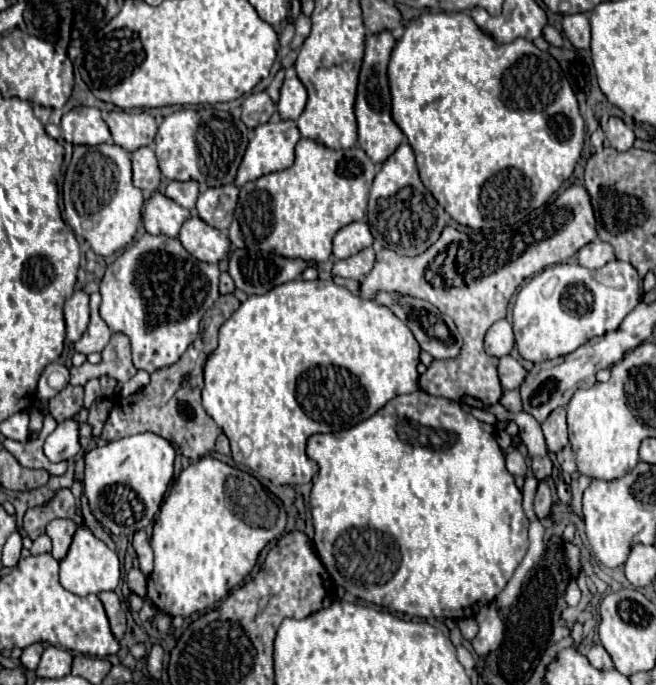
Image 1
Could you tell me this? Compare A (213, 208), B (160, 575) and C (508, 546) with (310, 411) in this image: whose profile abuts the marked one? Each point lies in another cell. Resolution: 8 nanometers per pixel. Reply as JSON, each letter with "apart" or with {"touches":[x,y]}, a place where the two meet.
{"A":"apart","B":{"touches":[252,473]},"C":{"touches":[346,429]}}

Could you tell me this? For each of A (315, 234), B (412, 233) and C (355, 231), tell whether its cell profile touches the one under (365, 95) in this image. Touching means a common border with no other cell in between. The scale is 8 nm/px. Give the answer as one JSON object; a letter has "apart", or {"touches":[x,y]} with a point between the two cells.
{"A":{"touches":[367,155]},"B":{"touches":[393,152]},"C":"apart"}

